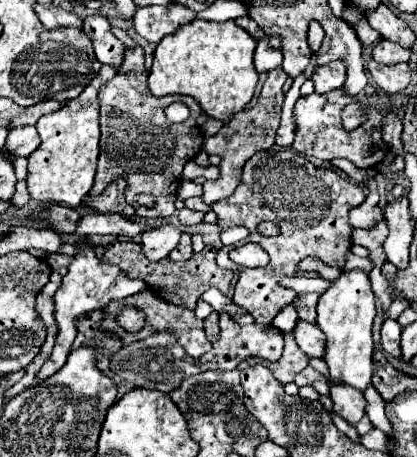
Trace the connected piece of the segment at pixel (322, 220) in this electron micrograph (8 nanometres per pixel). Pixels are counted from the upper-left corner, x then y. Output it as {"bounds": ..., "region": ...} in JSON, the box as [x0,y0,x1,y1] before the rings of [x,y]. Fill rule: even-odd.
{"bounds":[211,146,365,324],"region":[[[273,146],[269,150],[259,150],[247,160],[237,190],[211,206],[219,216],[221,228],[247,226],[251,230],[249,238],[241,240],[237,246],[257,242],[271,256],[265,268],[239,268],[233,302],[243,306],[257,322],[269,324],[283,306],[295,300],[295,292],[283,288],[279,282],[287,276],[303,276],[297,272],[297,264],[305,256],[319,256],[325,264],[343,268],[353,230],[347,214],[363,200],[365,192],[361,186],[347,182],[331,168],[315,166],[291,148]],[[261,222],[275,222],[281,234],[263,236],[259,232]]]}

